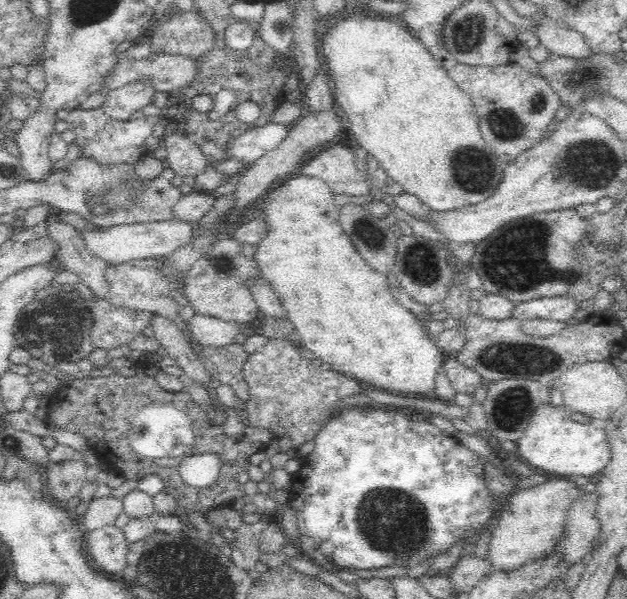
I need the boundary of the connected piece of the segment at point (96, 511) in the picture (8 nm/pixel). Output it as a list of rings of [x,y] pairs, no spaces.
[[[105,496],[93,498],[82,515],[82,527],[86,532],[115,523],[117,516],[124,511],[121,498]]]

